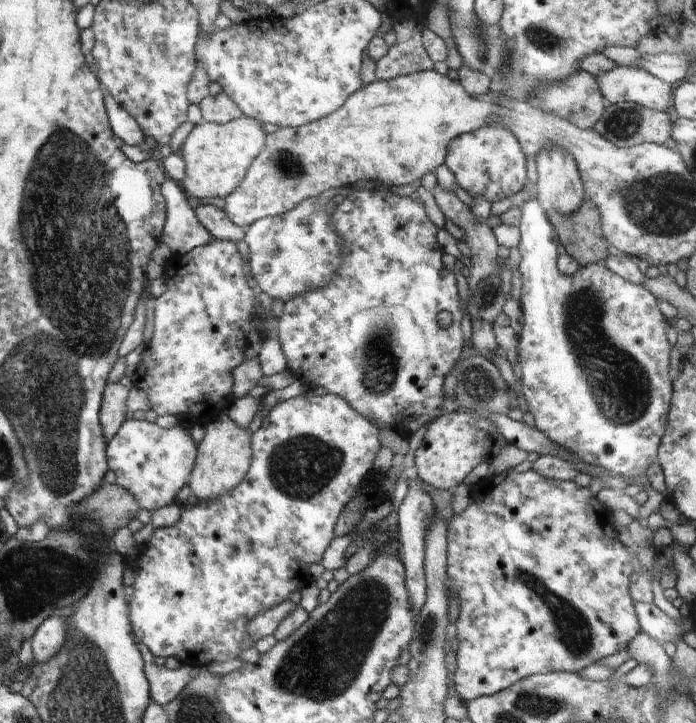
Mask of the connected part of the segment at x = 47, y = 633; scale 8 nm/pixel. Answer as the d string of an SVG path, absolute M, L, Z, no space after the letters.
M50 616L38 627L32 637L34 662L43 663L55 657L67 640L67 622L65 617Z

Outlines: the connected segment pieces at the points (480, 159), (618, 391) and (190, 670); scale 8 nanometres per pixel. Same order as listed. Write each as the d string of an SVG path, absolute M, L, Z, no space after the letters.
M490 122L477 131L460 135L447 146L445 165L454 174L457 184L473 197L482 197L492 204L520 191L529 180L526 177L527 156L521 149L518 139L500 123Z
M527 199L524 206L520 206L519 209L521 210L521 219L518 228L521 232L521 239L518 249L522 257L519 272L523 282L519 304L524 315L523 329L518 335L519 361L522 368L522 394L529 406L529 412L535 417L537 429L560 448L574 452L579 460L585 463L602 467L614 474L636 476L645 473L652 463L657 462L658 447L666 430L673 385L670 377L671 345L666 337L666 332L675 326L675 323L668 321L668 318L658 307L658 299L649 290L646 290L642 285L635 285L620 278L604 264L592 263L580 267L572 276L563 275L556 263L559 257L556 252L560 244L559 236L546 216L546 205L536 199Z
M137 642L144 659L144 670L150 685L150 698L164 706L168 704L188 684L197 673L193 664L182 664L179 670L172 670L165 665L157 665L155 656L144 643Z

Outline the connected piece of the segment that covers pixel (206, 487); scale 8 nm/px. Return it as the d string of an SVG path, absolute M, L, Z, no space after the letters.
M226 411L220 412L216 420L206 425L205 436L197 446L196 462L189 478L192 500L215 500L244 480L253 459L251 433L249 429L238 426Z

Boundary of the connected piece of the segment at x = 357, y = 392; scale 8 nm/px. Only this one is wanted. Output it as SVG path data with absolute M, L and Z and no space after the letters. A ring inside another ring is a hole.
M376 187L362 191L354 189L353 191L354 193L346 197L342 204L338 204L336 212L333 213L333 221L336 223L337 231L345 240L345 263L339 271L339 276L333 283L325 287L311 289L305 295L284 302L282 316L278 318L278 340L287 360L286 370L306 385L309 390L322 386L329 393L341 396L356 412L364 415L368 420L376 420L380 424L390 426L393 430L409 438L422 426L430 424L430 420L434 420L444 413L444 404L448 401L443 393L444 379L459 360L465 346L461 327L464 312L460 309L461 301L456 287L456 275L444 267L442 255L445 252L440 247L436 237L438 229L418 202L414 202L408 196L400 197L392 192L386 192L384 188ZM442 311L448 311L453 316L453 322L448 327L440 326L437 322L438 313Z

